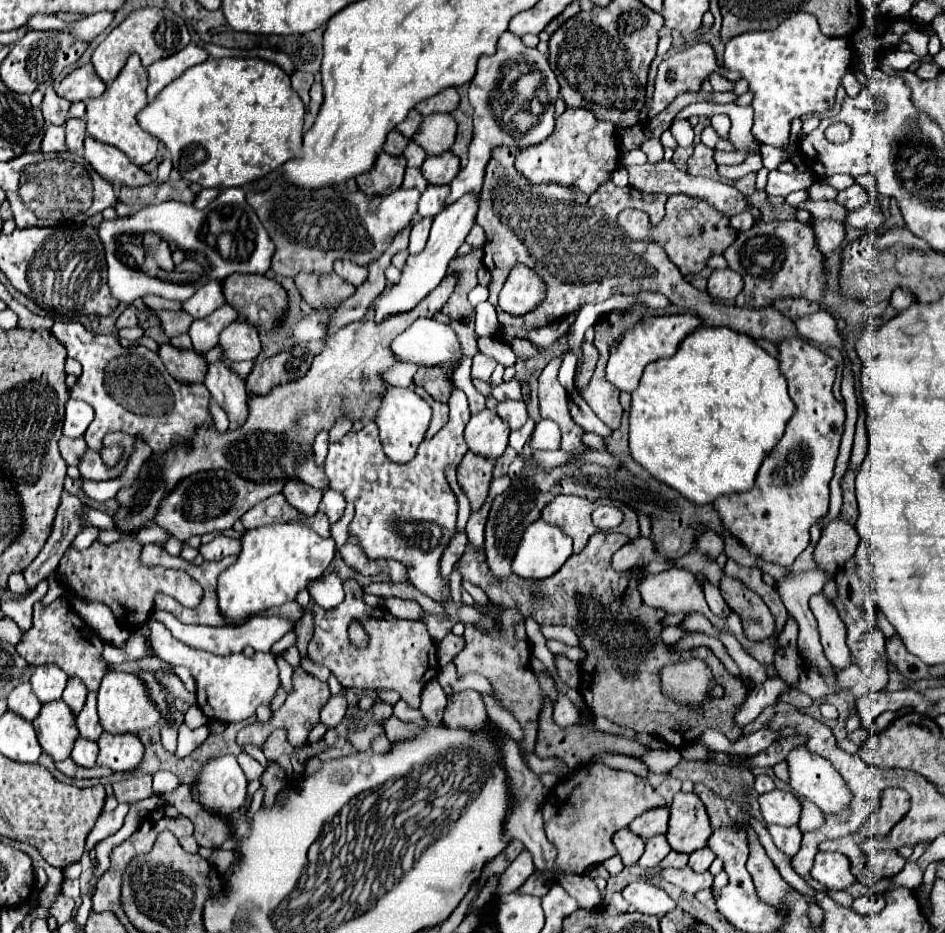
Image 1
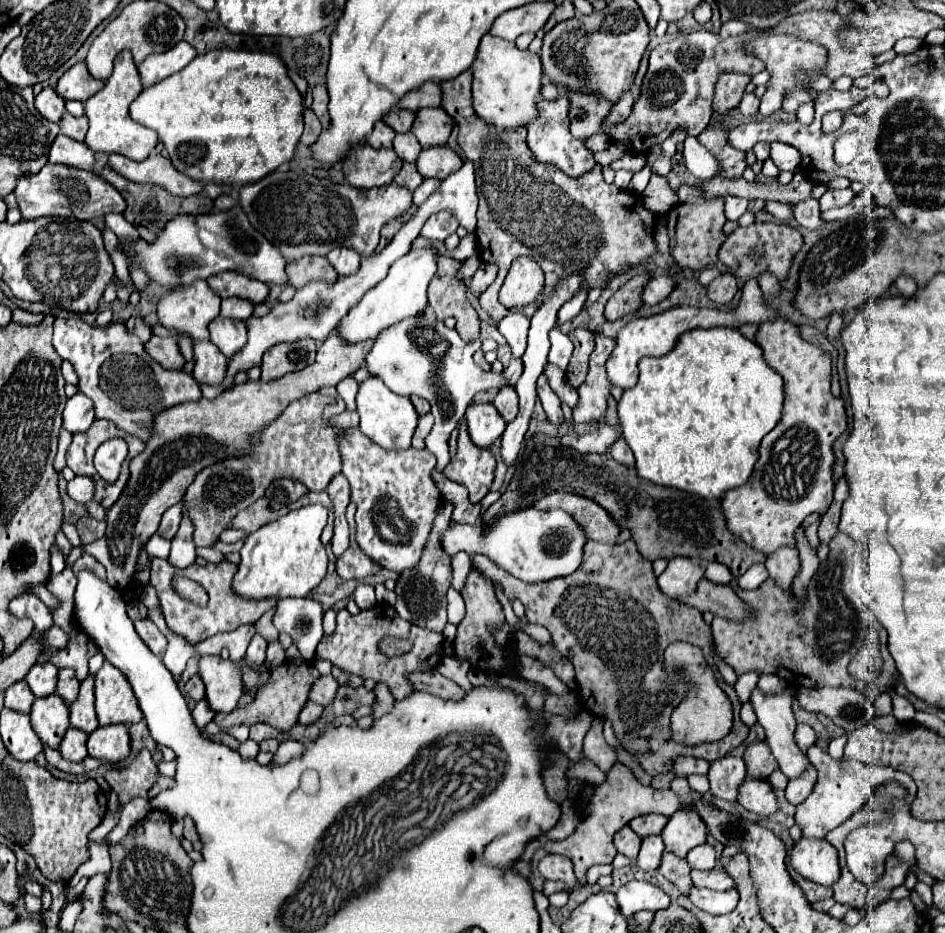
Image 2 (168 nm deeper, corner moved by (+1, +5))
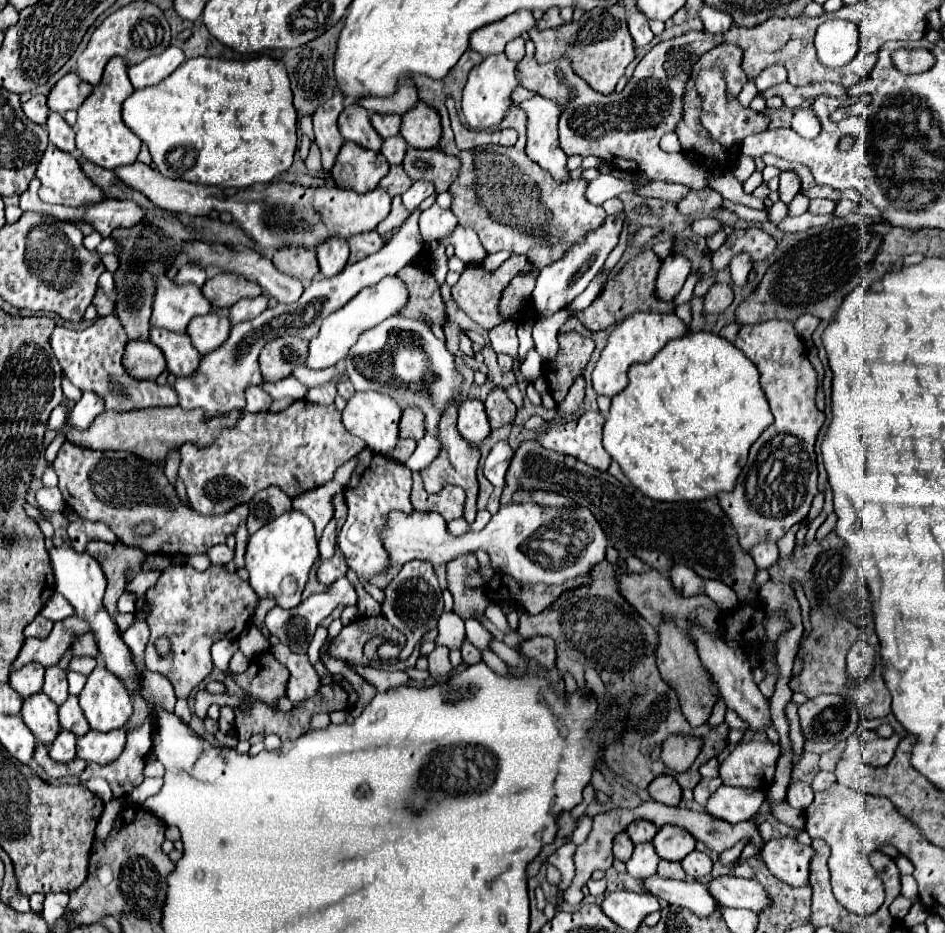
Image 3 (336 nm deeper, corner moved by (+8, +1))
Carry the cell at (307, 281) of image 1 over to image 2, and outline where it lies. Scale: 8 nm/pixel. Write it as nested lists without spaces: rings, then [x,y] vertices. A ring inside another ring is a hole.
[[[304,256],[296,262],[286,264],[286,274],[288,274],[288,284],[292,284],[296,290],[304,288],[312,280],[322,280],[322,282],[338,280],[334,266],[320,256]]]

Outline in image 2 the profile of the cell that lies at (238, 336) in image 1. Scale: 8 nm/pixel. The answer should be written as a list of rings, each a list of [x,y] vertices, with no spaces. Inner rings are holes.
[[[214,318],[208,324],[208,330],[210,340],[220,348],[226,358],[232,358],[232,354],[236,354],[236,350],[240,350],[248,340],[248,326],[244,320]]]

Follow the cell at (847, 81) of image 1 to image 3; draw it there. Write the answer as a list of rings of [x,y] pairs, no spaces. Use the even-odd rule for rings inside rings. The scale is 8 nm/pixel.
[[[781,64],[769,66],[765,72],[761,72],[761,74],[755,78],[755,84],[757,84],[759,92],[765,92],[767,88],[777,86],[777,84],[781,84],[781,82],[787,82],[787,70],[785,70],[785,66],[781,66]]]

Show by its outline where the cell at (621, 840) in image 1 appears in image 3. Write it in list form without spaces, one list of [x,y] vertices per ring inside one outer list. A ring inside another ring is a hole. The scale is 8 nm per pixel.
[[[621,832],[621,834],[615,836],[615,842],[613,842],[615,858],[619,858],[621,862],[627,862],[631,858],[631,854],[633,854],[633,848],[635,848],[635,844],[627,836],[627,832]]]

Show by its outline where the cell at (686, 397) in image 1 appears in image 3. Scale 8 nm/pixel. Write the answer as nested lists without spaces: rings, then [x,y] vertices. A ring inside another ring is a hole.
[[[691,332],[683,338],[671,340],[667,342],[667,346],[655,354],[655,358],[647,364],[633,364],[627,372],[629,376],[629,384],[623,392],[619,392],[613,402],[611,402],[611,410],[609,416],[605,420],[603,426],[603,446],[609,452],[611,460],[615,460],[621,468],[621,472],[629,478],[629,482],[647,498],[659,500],[659,502],[695,502],[695,500],[705,500],[711,498],[723,490],[733,490],[735,480],[741,472],[741,468],[747,462],[747,454],[751,444],[759,438],[759,434],[773,422],[773,414],[769,410],[769,404],[765,400],[765,394],[759,386],[759,372],[753,366],[753,362],[749,358],[745,358],[745,354],[741,354],[741,350],[735,350],[731,342],[727,342],[725,338],[711,334],[711,332]]]

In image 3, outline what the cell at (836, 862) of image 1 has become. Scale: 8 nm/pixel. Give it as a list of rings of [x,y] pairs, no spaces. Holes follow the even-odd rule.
[[[777,838],[769,840],[761,848],[761,860],[769,872],[789,886],[805,886],[809,880],[809,866],[813,858],[813,848],[793,840]]]

